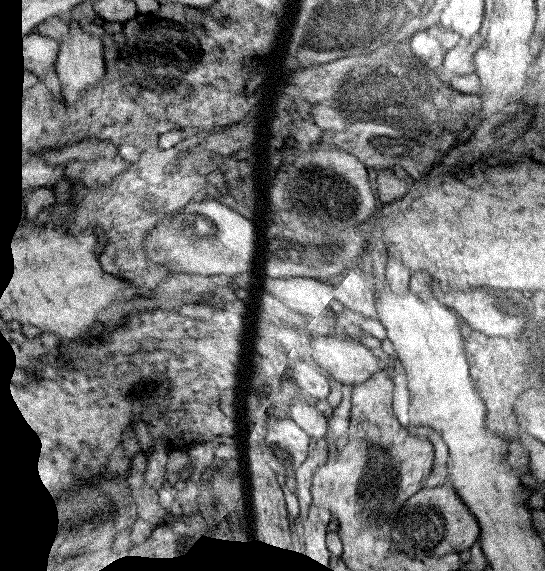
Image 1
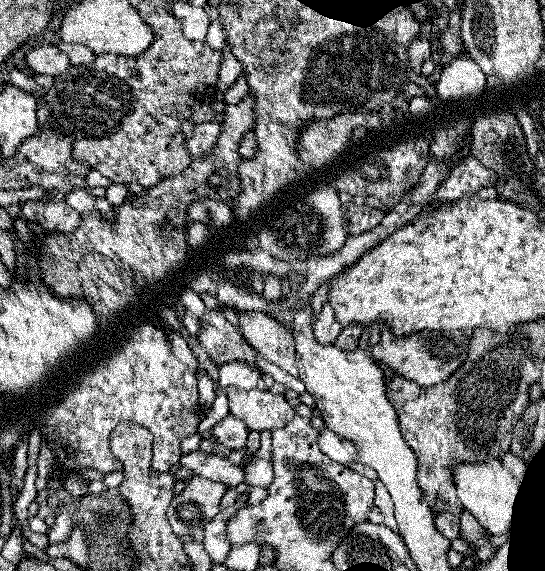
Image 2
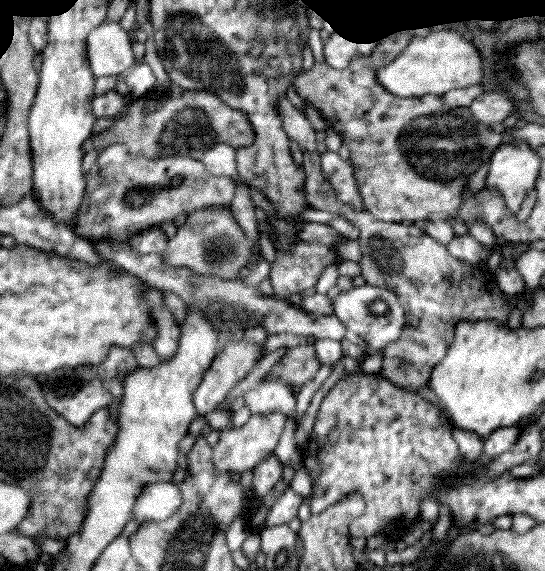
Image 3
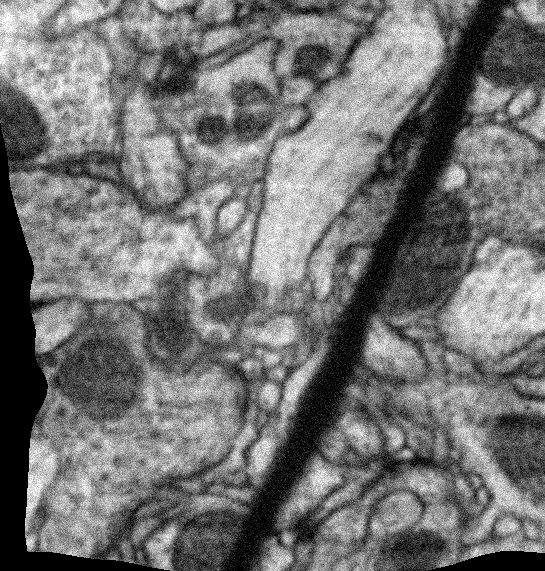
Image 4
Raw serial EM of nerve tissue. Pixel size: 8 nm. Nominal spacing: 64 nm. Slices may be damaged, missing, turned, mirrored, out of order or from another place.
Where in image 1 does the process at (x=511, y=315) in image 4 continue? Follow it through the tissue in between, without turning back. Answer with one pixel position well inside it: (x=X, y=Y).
(x=35, y=274)

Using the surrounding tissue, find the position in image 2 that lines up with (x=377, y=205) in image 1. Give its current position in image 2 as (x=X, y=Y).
(x=345, y=237)

